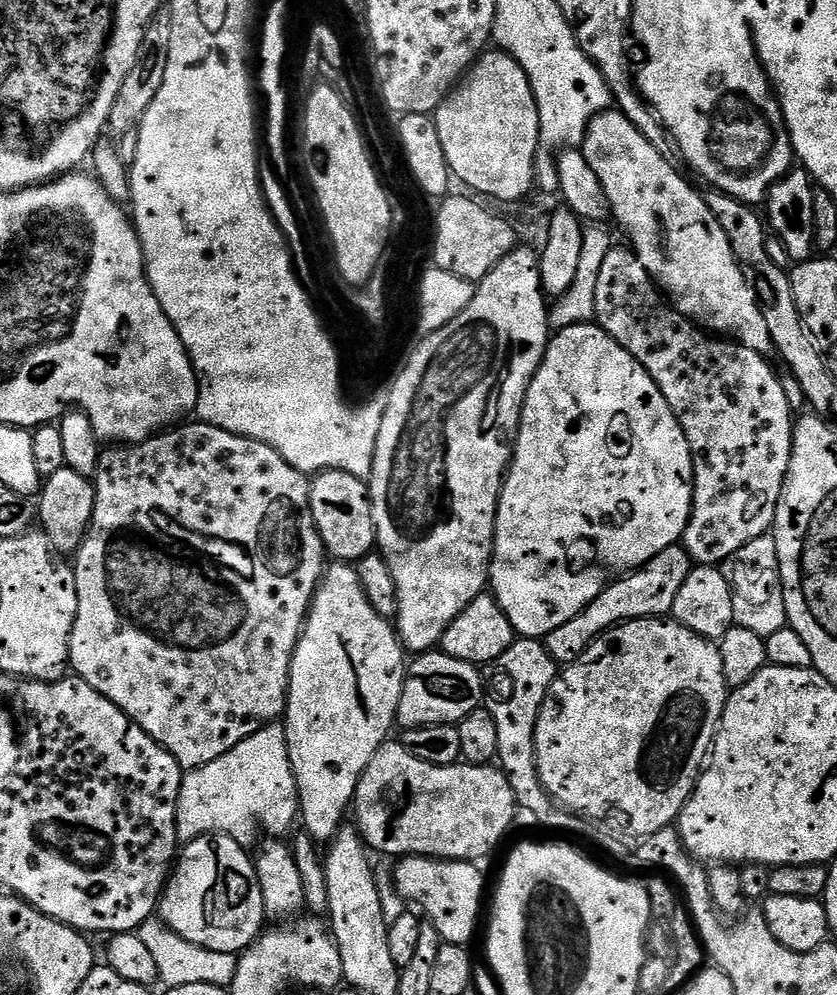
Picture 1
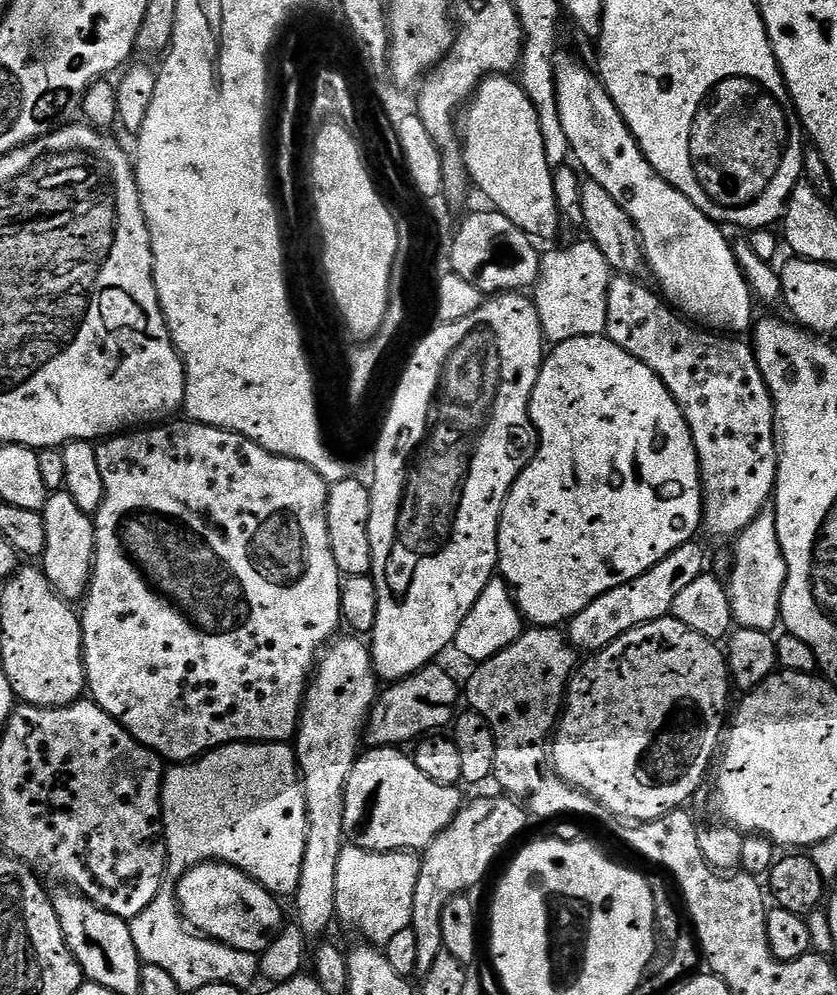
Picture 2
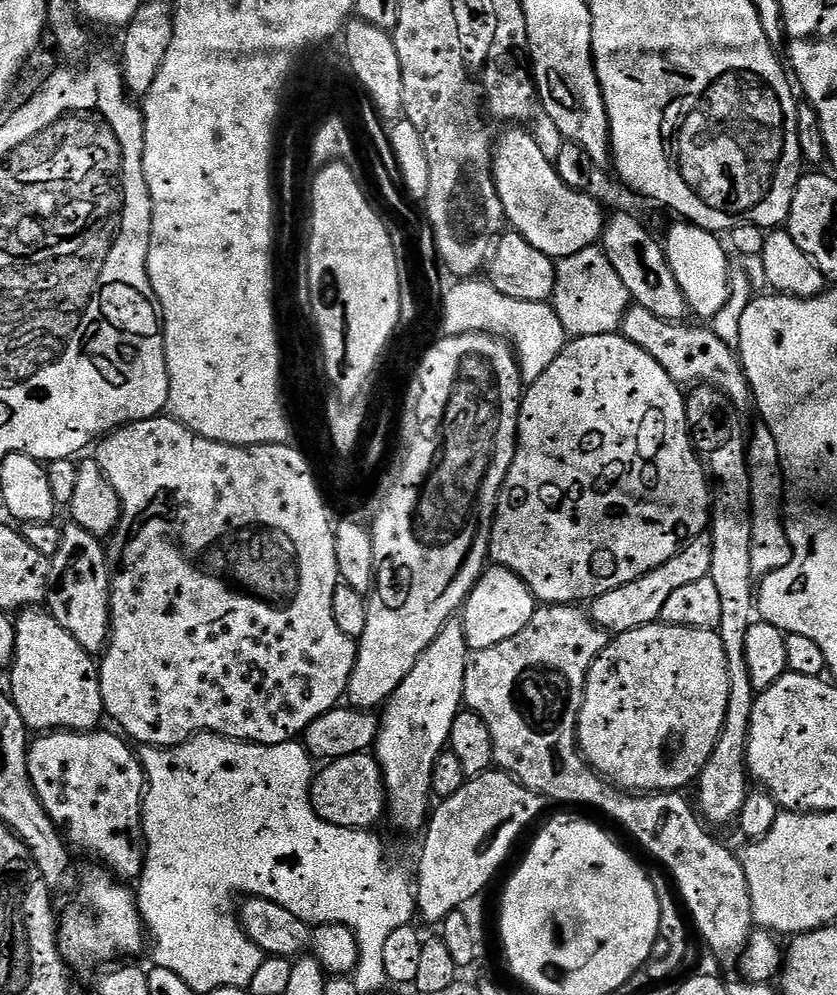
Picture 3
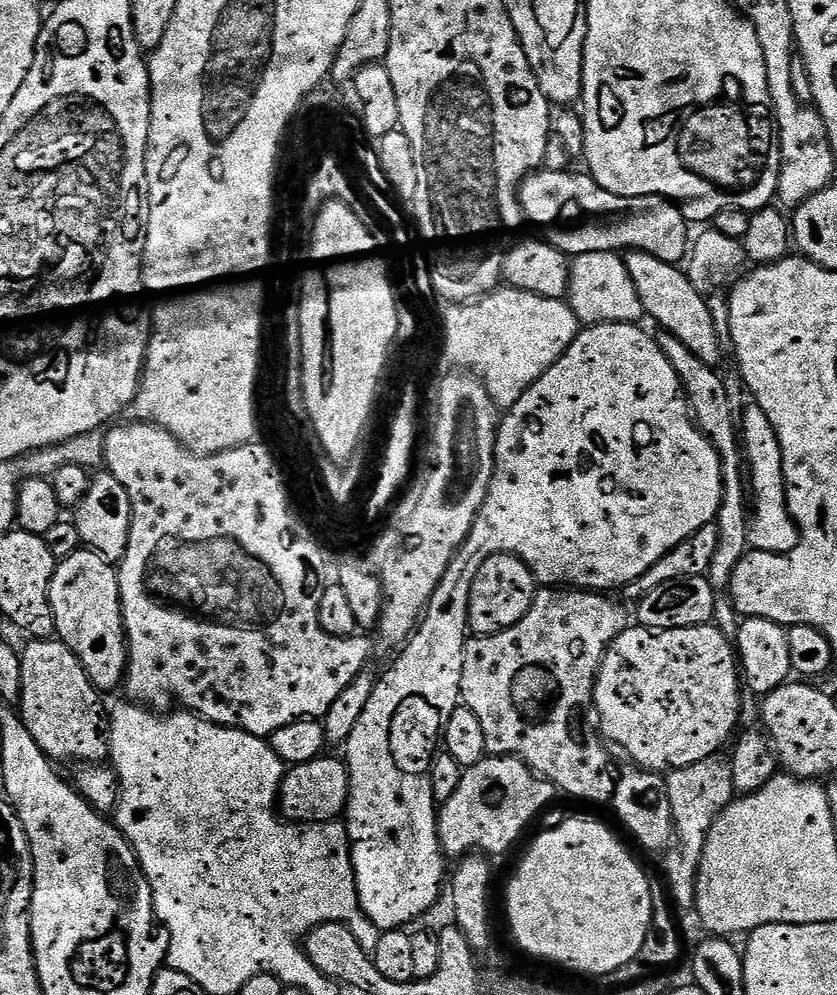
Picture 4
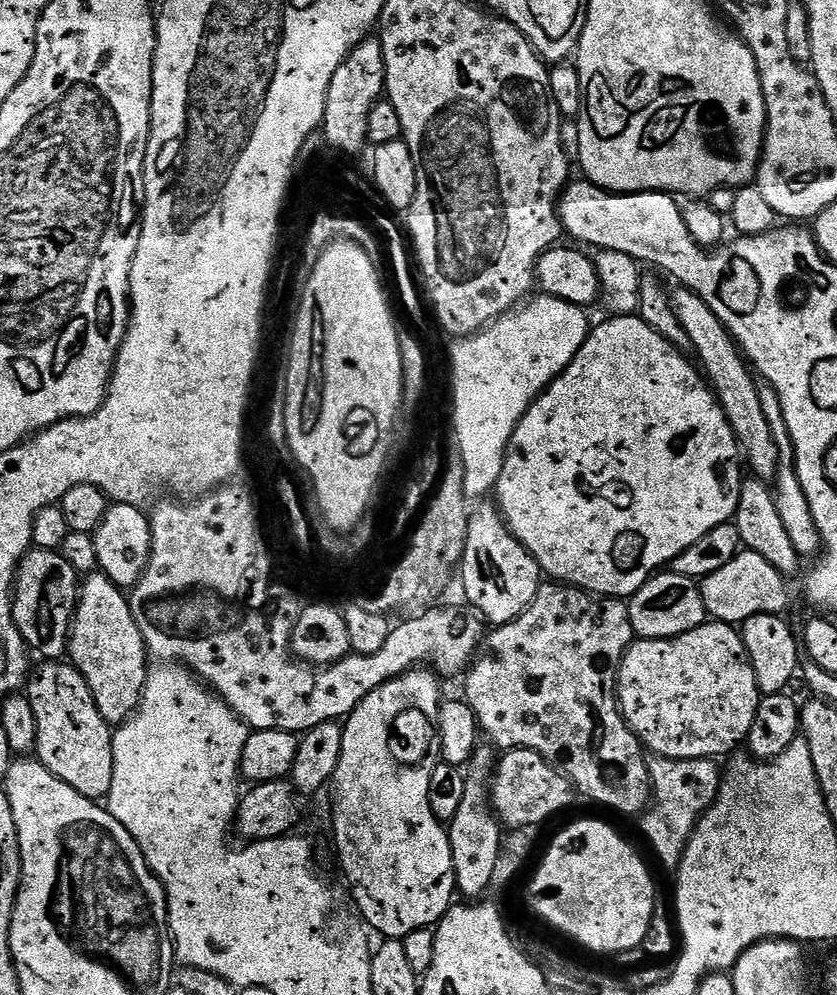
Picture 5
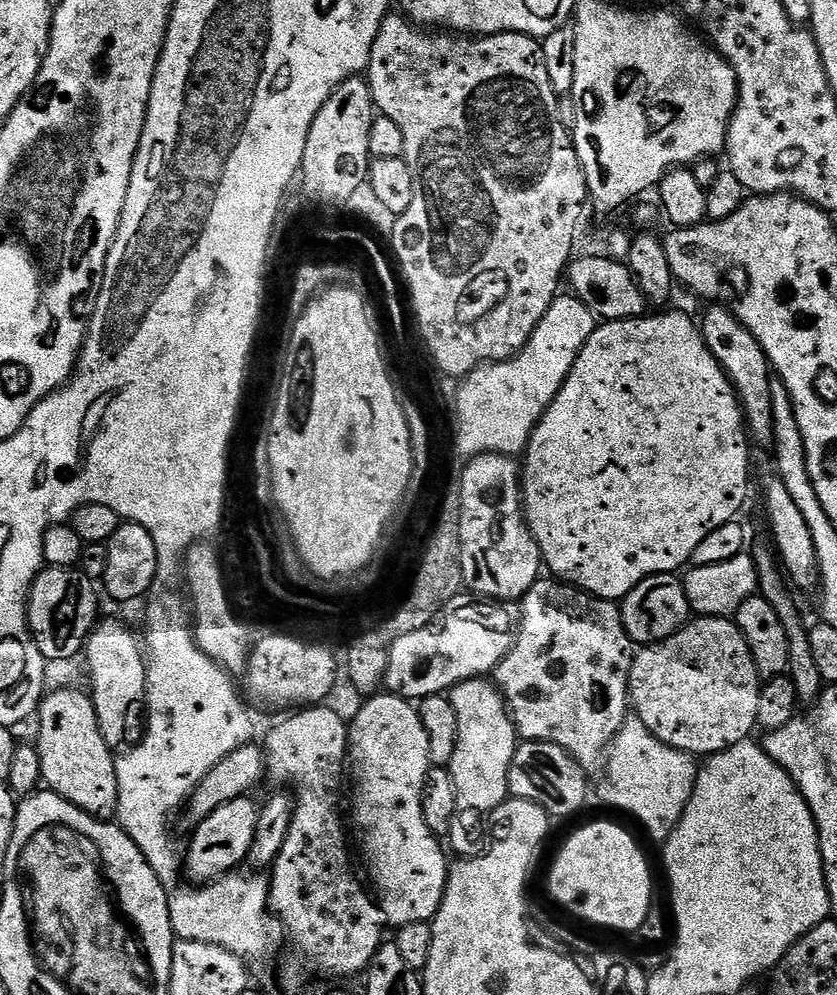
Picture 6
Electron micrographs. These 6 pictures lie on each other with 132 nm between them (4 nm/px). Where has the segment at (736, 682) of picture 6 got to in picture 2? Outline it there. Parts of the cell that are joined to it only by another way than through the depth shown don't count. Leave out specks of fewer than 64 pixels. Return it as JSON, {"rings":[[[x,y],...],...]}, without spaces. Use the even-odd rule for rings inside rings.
{"rings":[[[671,618],[655,620],[649,624],[638,626],[629,632],[623,632],[613,644],[601,648],[591,658],[577,667],[568,686],[568,695],[565,699],[559,721],[556,725],[554,739],[550,744],[552,764],[556,773],[573,788],[579,788],[587,796],[593,796],[606,810],[610,810],[621,820],[661,820],[668,812],[676,808],[684,808],[687,800],[700,788],[708,767],[713,767],[714,757],[722,744],[722,733],[726,728],[726,716],[724,711],[728,708],[728,688],[730,689],[730,677],[728,674],[728,661],[725,653],[720,652],[715,643],[706,639],[702,634],[690,630],[682,622]]]}

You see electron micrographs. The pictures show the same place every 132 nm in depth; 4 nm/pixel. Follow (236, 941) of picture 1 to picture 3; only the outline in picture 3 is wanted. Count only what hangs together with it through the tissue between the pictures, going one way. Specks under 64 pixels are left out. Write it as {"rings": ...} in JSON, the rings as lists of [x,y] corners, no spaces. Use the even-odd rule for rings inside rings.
{"rings":[[[263,898],[245,899],[238,915],[245,934],[268,956],[299,958],[305,953],[311,954],[324,967],[329,977],[348,976],[352,971],[357,971],[360,951],[356,935],[351,928],[341,924],[306,924],[294,914],[290,914],[288,908]]]}

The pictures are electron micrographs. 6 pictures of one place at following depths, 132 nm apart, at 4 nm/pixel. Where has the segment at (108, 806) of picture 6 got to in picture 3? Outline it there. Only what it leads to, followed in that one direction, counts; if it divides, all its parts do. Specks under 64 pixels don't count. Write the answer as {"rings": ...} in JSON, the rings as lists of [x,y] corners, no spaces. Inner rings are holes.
{"rings":[[[47,610],[21,611],[15,621],[16,656],[10,669],[10,695],[26,726],[36,734],[99,729],[105,711],[100,670],[93,653],[84,649]]]}

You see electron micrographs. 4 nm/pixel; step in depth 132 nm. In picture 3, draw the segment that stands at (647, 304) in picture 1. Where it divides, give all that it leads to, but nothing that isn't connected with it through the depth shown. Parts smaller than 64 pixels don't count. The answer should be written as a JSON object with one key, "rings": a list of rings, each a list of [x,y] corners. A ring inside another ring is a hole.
{"rings":[[[632,306],[624,315],[622,335],[634,342],[634,346],[642,346],[642,350],[646,350],[646,354],[650,354],[650,358],[654,358],[654,362],[658,362],[666,374],[670,374],[674,383],[681,386],[708,384],[725,392],[737,406],[749,403],[748,379],[740,365],[739,355],[716,337],[711,327],[700,327],[704,328],[691,328],[688,322],[658,318],[658,314],[650,314],[650,310]]]}

